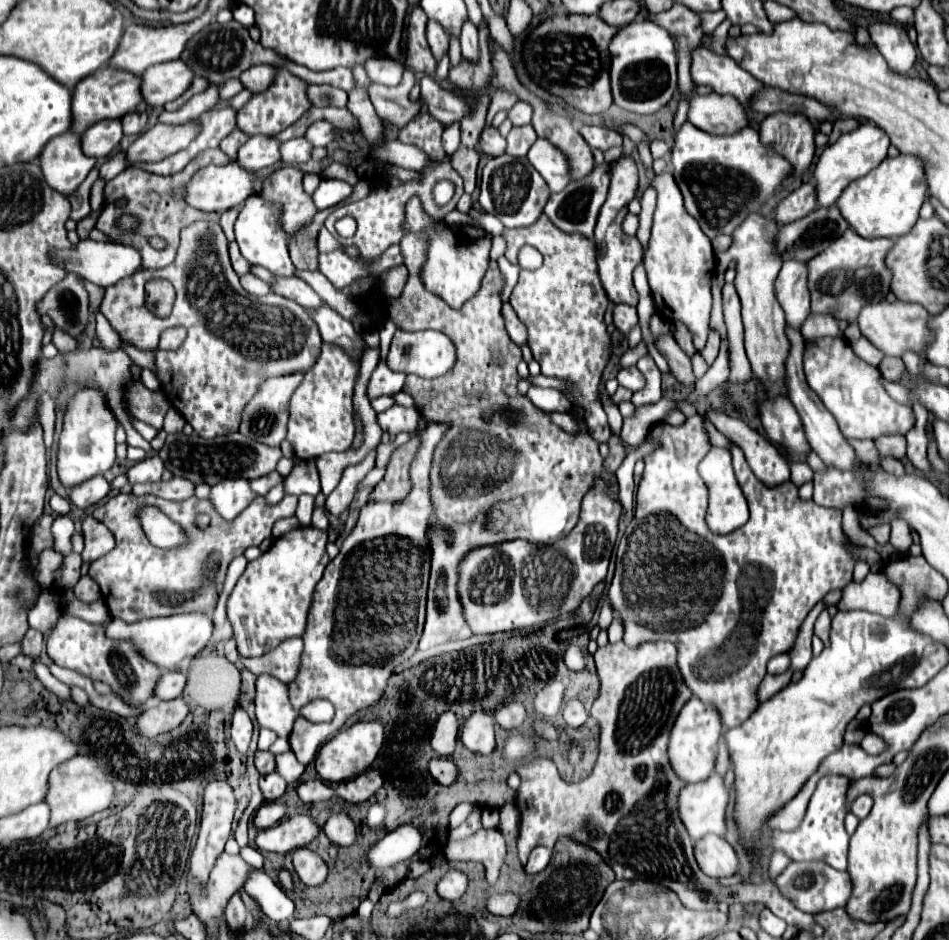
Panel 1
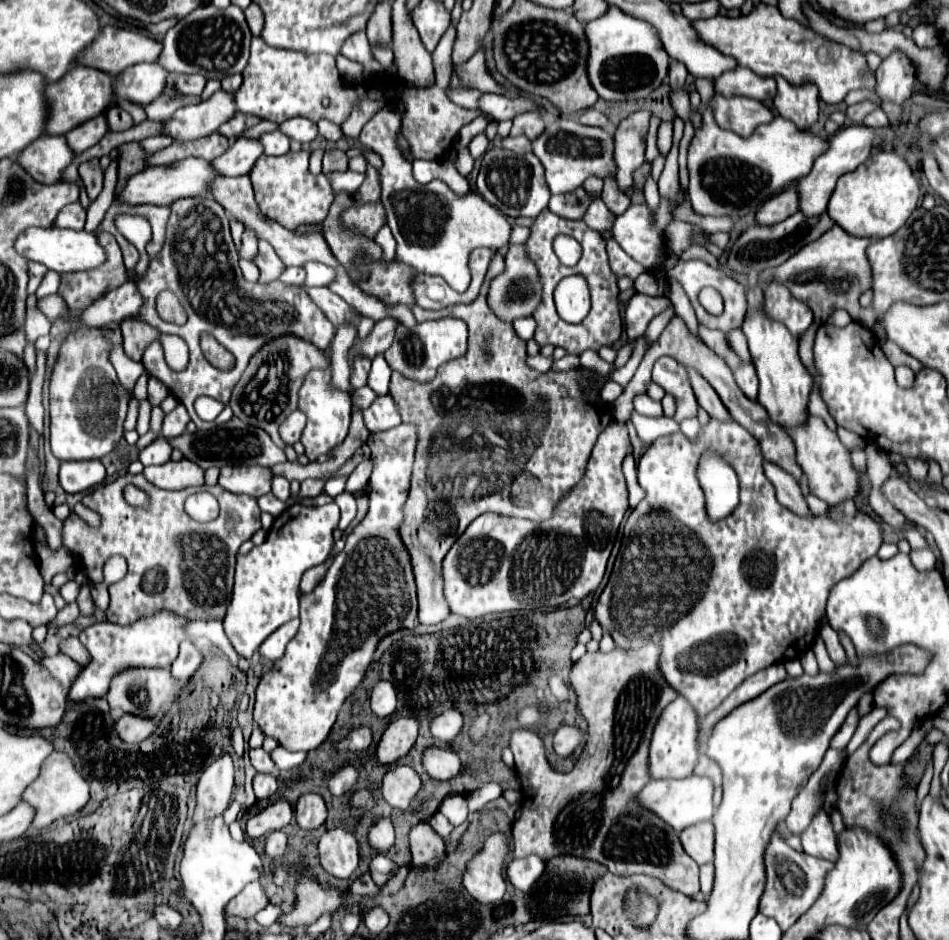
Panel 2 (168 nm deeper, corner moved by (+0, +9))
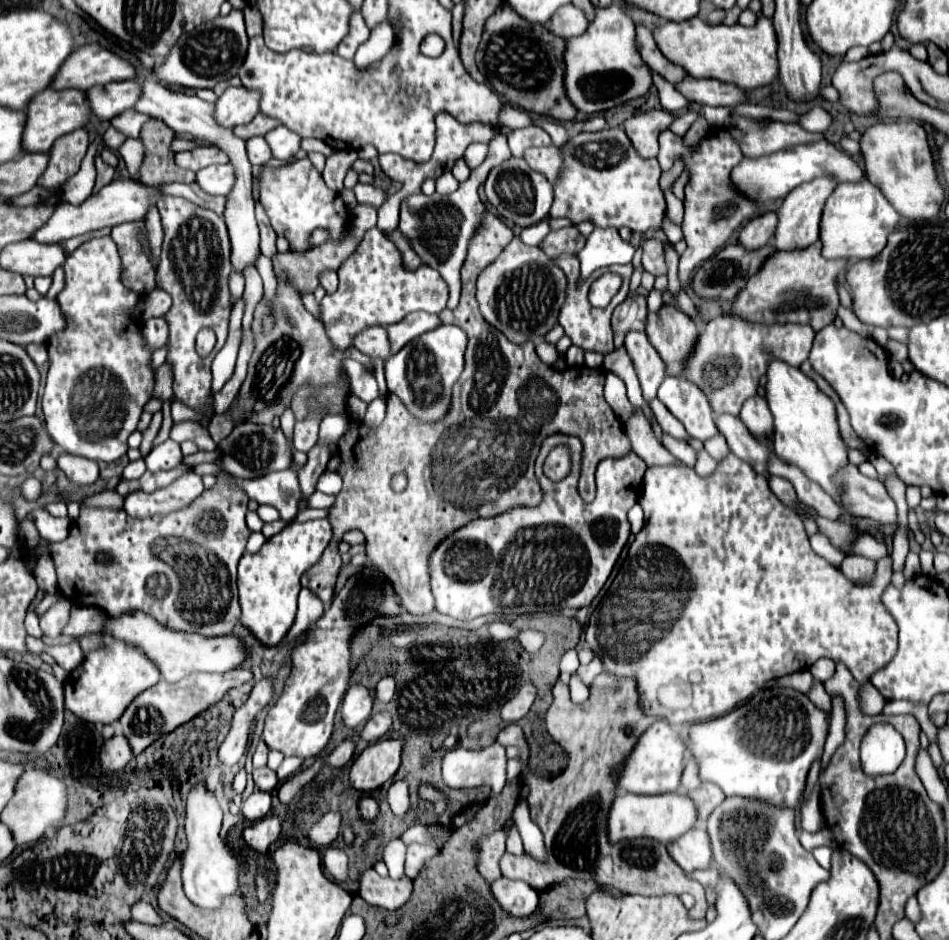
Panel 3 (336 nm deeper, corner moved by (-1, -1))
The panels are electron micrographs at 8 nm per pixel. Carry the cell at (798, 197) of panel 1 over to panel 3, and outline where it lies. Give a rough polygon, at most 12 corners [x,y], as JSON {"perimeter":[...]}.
{"perimeter":[[777,213],[753,217],[739,235],[747,249],[767,245],[777,229]]}

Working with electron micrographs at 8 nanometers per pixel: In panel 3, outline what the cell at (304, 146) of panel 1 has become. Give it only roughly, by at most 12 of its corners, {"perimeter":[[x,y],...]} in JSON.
{"perimeter":[[263,137],[247,141],[251,165],[265,165],[273,157]]}

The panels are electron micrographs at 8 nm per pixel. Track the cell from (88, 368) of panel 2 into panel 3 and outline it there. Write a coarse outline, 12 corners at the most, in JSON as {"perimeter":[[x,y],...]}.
{"perimeter":[[111,237],[67,257],[47,431],[117,461],[151,399]]}

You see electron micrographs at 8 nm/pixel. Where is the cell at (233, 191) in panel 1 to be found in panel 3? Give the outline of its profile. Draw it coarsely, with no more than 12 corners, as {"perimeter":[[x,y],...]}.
{"perimeter":[[117,179],[81,205],[59,203],[33,235],[59,243],[143,221],[163,193]]}

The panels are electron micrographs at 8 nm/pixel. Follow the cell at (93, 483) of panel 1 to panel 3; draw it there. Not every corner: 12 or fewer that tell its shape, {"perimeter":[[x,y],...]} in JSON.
{"perimeter":[[61,453],[57,465],[75,489],[99,479],[95,461]]}

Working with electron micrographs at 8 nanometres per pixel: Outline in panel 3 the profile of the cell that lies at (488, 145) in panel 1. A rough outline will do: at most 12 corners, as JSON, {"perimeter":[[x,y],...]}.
{"perimeter":[[529,147],[523,159],[551,183],[561,167],[561,151]]}

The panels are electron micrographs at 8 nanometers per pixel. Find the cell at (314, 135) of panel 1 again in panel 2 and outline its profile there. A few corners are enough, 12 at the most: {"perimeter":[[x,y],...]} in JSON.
{"perimeter":[[290,117],[280,129],[300,143],[314,141],[316,123],[304,117]]}

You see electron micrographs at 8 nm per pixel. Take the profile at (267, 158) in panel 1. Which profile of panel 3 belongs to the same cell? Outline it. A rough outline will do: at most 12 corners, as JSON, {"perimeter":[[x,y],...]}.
{"perimeter":[[231,163],[199,171],[199,185],[209,195],[229,195],[235,183]]}

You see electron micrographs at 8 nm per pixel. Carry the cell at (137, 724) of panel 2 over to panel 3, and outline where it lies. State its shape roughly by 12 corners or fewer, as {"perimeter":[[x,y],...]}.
{"perimeter":[[121,733],[105,741],[99,757],[107,771],[123,769],[133,757]]}

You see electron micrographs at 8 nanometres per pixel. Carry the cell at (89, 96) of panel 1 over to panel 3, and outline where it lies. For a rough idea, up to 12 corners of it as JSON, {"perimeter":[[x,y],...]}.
{"perimeter":[[81,89],[41,91],[27,107],[23,149],[47,153],[85,127]]}

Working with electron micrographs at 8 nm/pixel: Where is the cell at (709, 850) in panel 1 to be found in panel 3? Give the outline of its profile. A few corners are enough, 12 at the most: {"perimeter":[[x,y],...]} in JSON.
{"perimeter":[[687,831],[669,843],[673,861],[687,873],[711,867],[707,831]]}

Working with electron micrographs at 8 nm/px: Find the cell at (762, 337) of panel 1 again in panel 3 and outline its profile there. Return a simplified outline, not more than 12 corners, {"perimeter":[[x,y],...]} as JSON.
{"perimeter":[[767,367],[775,453],[831,497],[847,463],[833,401],[799,367]]}

